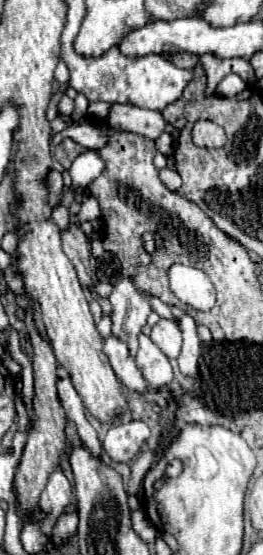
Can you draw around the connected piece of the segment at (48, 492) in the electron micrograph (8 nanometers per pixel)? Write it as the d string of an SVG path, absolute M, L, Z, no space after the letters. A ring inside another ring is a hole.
M57 468L49 476L49 482L47 482L45 490L41 492L41 500L39 500L39 506L45 508L45 512L47 512L47 518L45 518L45 534L51 534L53 524L65 512L65 506L69 502L71 502L71 484L65 478L65 474Z

